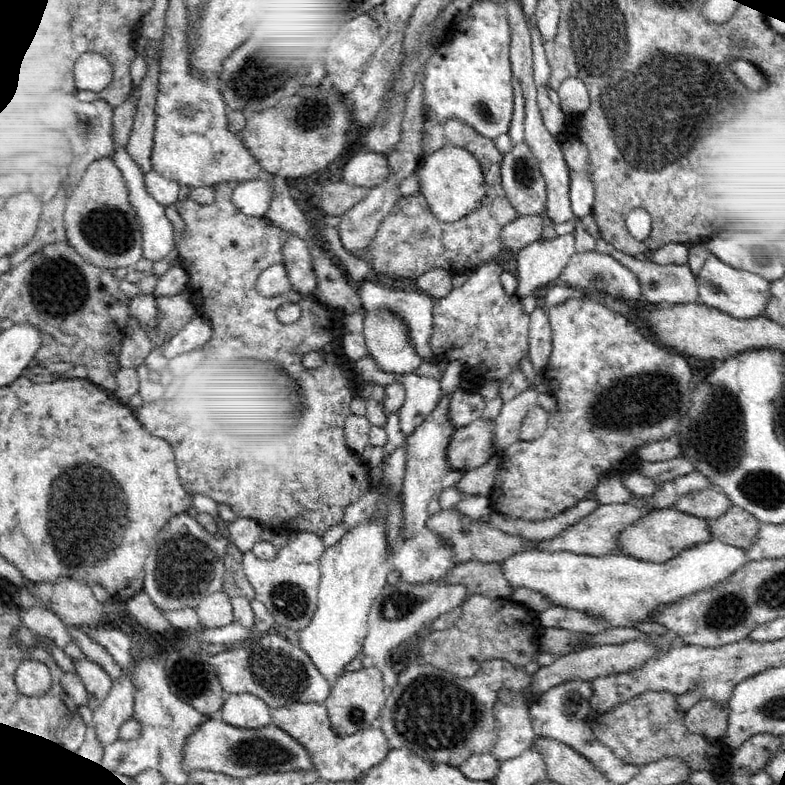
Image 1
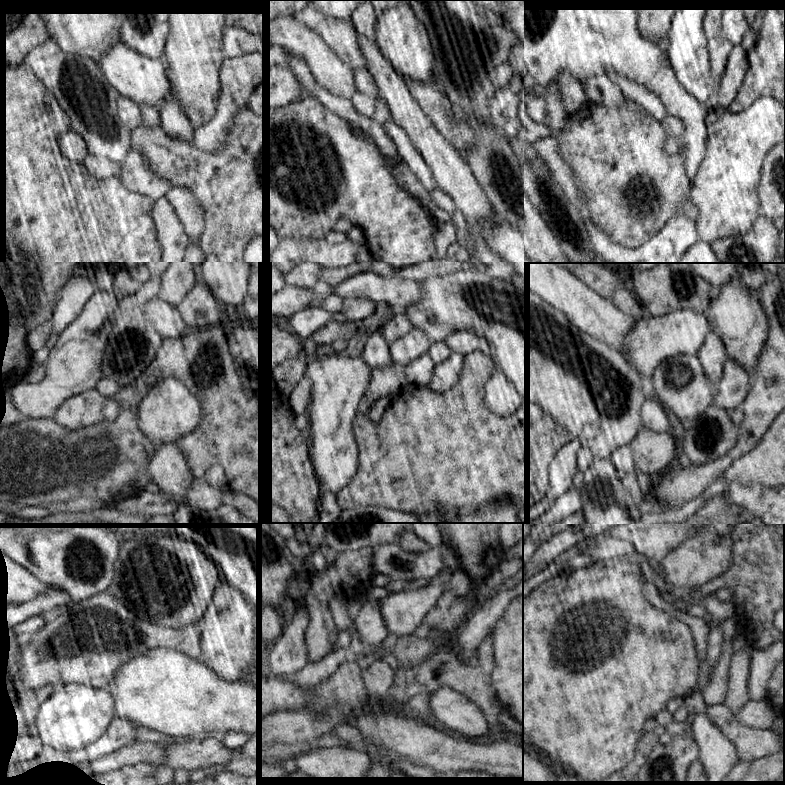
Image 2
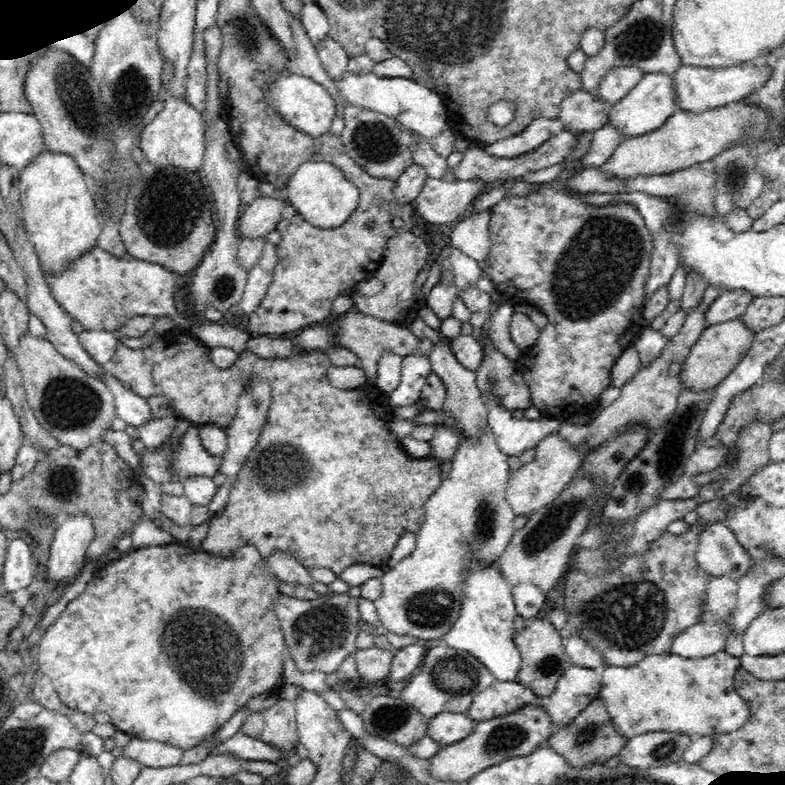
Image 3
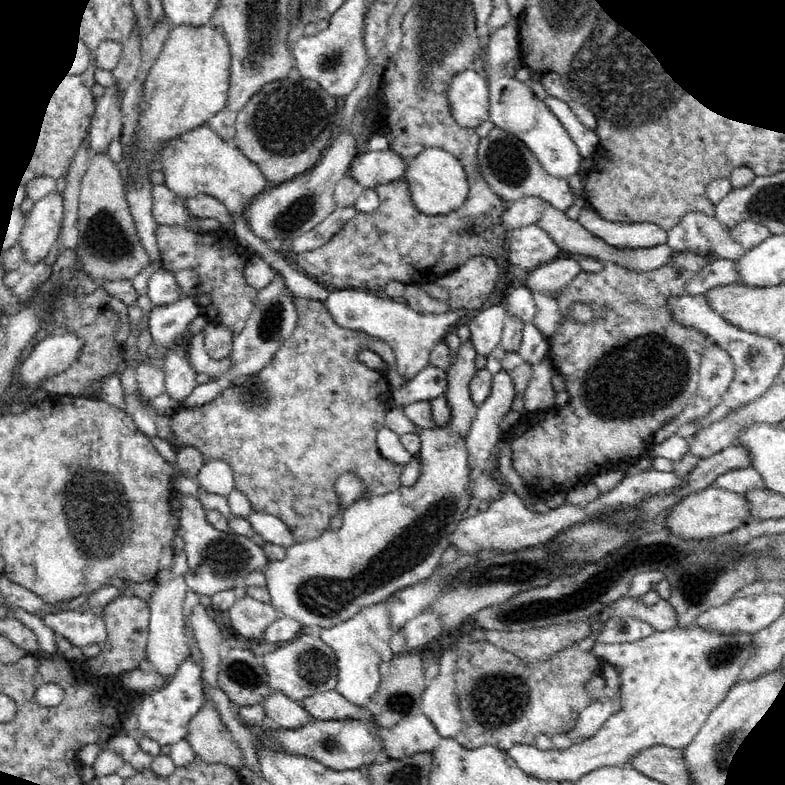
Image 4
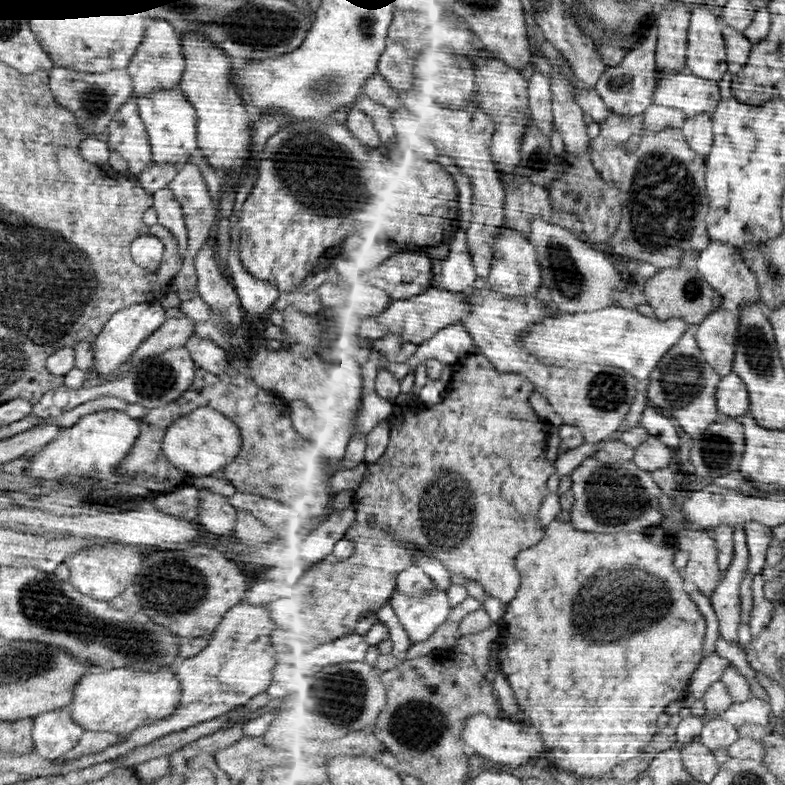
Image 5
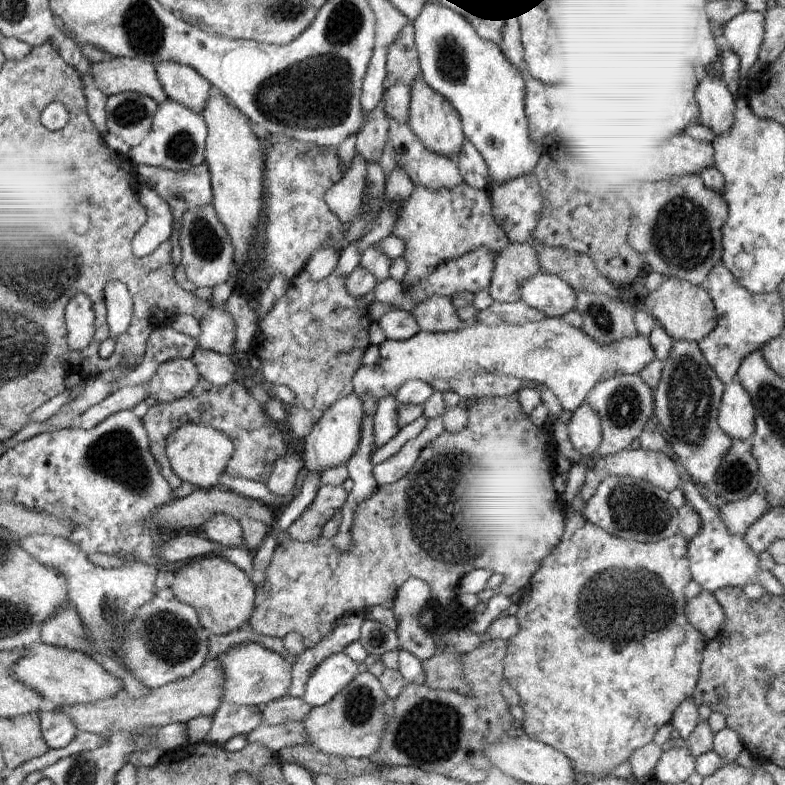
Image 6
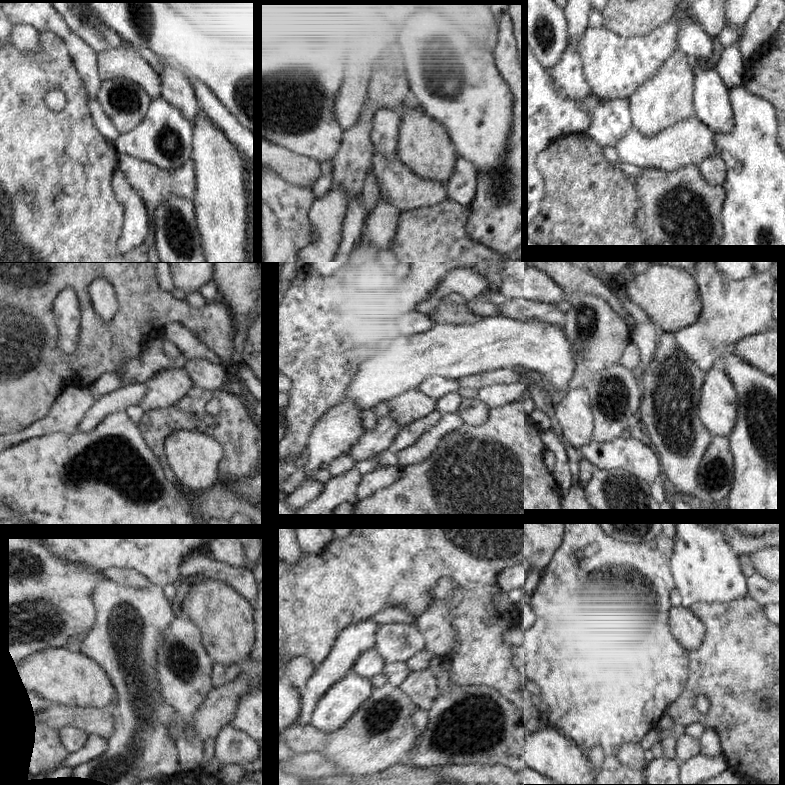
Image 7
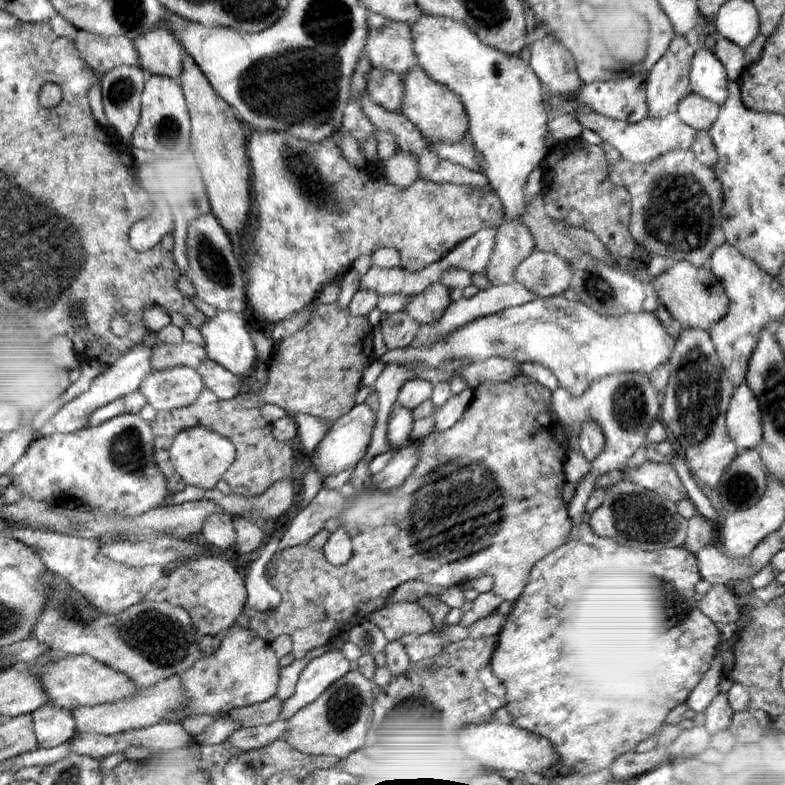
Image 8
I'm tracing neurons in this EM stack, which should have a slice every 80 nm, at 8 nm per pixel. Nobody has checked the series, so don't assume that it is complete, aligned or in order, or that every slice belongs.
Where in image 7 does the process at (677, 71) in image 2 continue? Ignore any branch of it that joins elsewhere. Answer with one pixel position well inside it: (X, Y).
(712, 104)

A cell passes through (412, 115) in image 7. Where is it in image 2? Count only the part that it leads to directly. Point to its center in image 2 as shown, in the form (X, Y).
(403, 38)

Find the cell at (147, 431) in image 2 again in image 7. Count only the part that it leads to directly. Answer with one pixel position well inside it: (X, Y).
(195, 458)

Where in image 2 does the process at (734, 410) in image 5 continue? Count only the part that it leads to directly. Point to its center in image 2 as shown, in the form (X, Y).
(734, 388)

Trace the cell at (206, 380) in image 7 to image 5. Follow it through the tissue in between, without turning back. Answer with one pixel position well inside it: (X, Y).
(209, 357)

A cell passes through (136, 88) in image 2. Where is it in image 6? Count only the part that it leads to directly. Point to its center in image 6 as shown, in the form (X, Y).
(177, 141)

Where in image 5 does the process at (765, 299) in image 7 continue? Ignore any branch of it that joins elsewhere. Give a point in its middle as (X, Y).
(722, 267)

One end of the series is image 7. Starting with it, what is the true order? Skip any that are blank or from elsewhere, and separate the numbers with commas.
7, 6, 8, 1, 5, 3, 4, 2

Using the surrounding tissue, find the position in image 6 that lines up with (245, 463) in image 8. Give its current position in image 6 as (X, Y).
(242, 451)

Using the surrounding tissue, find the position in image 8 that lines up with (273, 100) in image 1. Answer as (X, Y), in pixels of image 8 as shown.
(176, 620)

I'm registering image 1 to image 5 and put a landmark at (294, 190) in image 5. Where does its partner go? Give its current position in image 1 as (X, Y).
(633, 370)

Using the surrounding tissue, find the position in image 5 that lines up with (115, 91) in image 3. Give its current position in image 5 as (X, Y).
(36, 618)

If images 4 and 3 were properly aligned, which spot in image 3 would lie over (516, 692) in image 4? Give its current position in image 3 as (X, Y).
(647, 593)

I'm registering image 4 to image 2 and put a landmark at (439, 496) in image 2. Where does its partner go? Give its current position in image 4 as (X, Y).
(281, 393)

